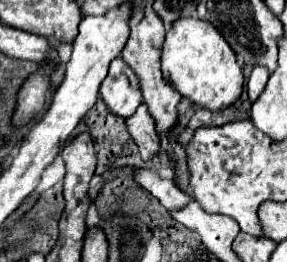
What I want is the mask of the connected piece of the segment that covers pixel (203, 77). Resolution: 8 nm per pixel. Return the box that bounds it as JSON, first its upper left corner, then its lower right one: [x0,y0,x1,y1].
[161,17,243,111]

